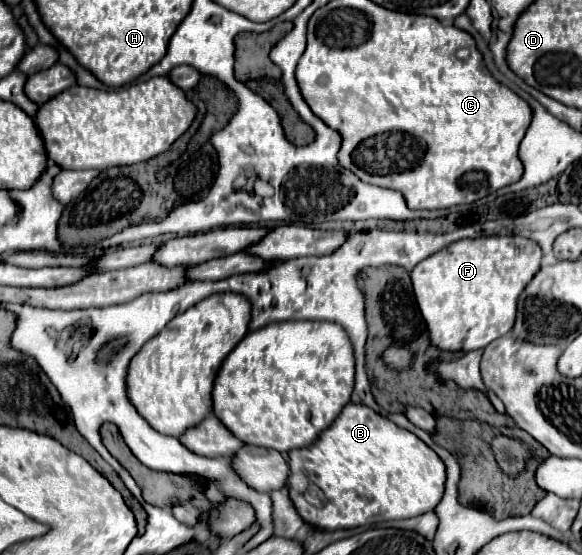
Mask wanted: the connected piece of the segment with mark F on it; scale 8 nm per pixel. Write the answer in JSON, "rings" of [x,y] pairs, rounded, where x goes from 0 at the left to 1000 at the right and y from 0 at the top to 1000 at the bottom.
{"rings":[[[892,423],[789,431],[720,470],[706,488],[706,506],[741,618],[761,632],[813,632],[875,600],[888,532],[926,488],[926,474],[930,445]]]}

